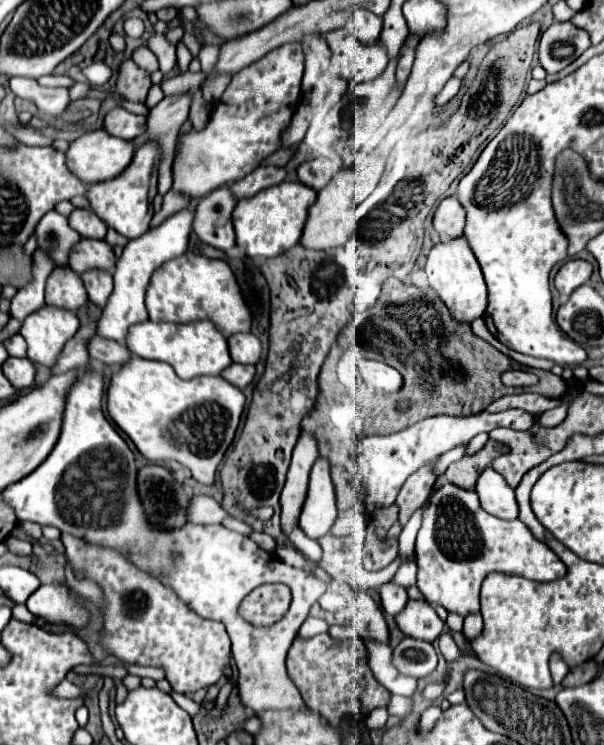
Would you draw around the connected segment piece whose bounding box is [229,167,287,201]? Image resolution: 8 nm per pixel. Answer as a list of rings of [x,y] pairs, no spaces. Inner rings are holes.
[[[257,167],[253,173],[245,175],[241,181],[235,181],[229,189],[235,201],[239,201],[281,183],[285,177],[287,177],[287,171],[283,167]]]

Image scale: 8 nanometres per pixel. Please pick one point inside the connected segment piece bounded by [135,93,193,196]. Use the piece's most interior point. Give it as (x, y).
(164, 121)

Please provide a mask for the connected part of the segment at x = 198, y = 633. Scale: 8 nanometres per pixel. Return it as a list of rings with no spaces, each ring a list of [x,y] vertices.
[[[63,533],[61,539],[65,553],[73,563],[73,571],[83,569],[105,593],[103,645],[111,655],[127,663],[161,667],[173,691],[179,693],[191,693],[215,685],[225,675],[223,671],[231,663],[231,643],[221,621],[197,617],[197,613],[193,613],[173,589],[139,571],[115,549],[89,543],[71,533]]]

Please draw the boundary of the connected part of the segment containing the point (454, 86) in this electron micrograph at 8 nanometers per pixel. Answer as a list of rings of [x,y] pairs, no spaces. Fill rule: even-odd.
[[[450,78],[446,83],[441,93],[437,95],[437,105],[445,105],[449,99],[453,99],[459,92],[461,87],[461,80],[458,78]]]

